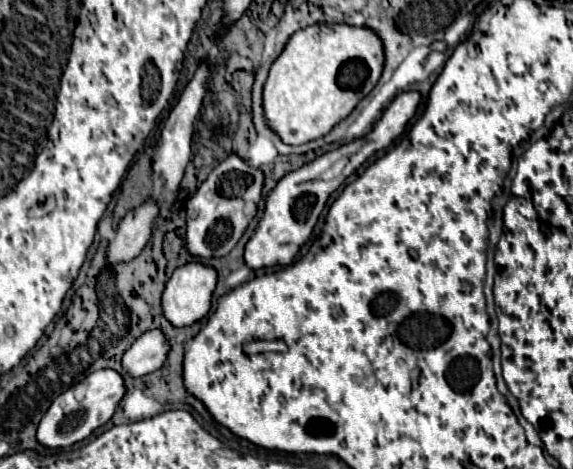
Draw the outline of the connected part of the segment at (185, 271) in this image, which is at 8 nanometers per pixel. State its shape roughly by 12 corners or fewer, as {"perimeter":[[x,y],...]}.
{"perimeter":[[178,267],[162,295],[166,319],[186,327],[212,307],[218,273]]}

